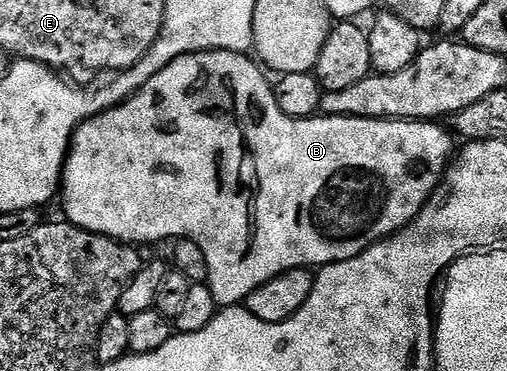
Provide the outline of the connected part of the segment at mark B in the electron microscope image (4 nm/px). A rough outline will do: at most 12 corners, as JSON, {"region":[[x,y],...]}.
{"region":[[190,52],[84,120],[66,223],[197,242],[216,305],[359,256],[457,148],[289,118]]}

